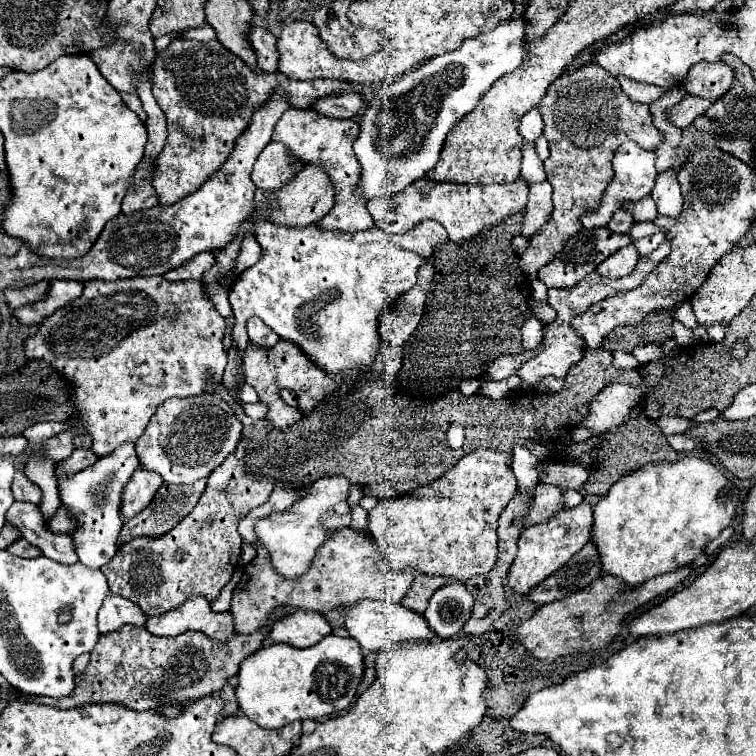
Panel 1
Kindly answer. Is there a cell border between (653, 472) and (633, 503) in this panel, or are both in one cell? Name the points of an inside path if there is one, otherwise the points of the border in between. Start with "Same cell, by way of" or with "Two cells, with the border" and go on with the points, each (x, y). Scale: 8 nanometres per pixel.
Same cell, by way of (632, 492)

